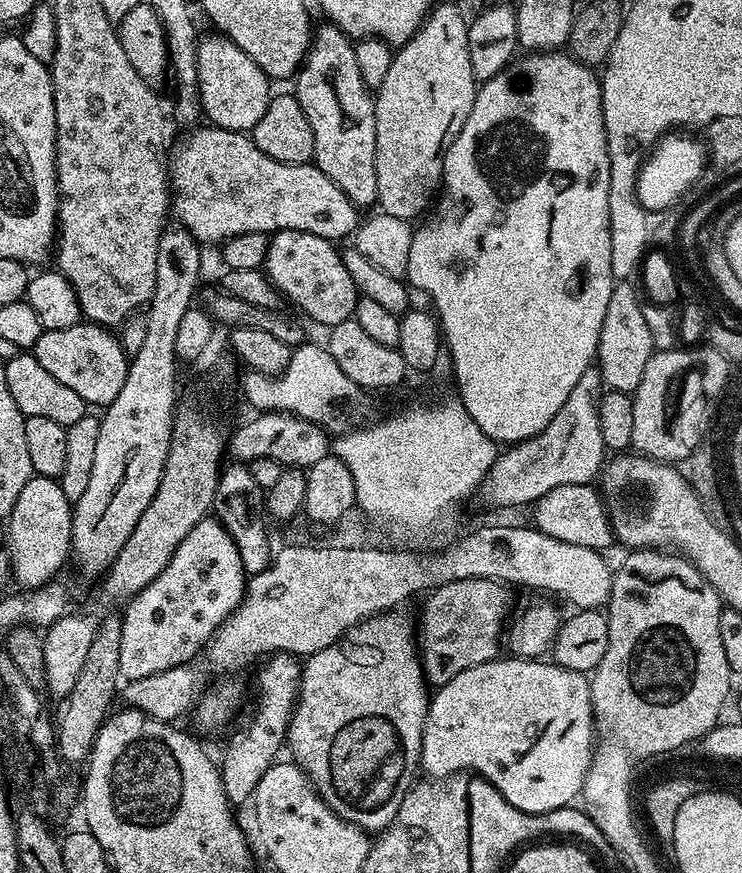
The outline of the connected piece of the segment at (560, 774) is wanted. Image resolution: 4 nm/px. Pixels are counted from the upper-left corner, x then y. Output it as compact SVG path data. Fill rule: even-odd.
M497 658L490 662L482 662L482 666L470 666L470 670L462 670L462 674L450 678L450 682L439 685L431 693L428 702L428 713L422 734L422 750L419 767L424 768L429 777L454 776L457 774L475 774L481 780L489 780L499 792L508 799L515 808L523 812L553 812L559 808L569 807L581 795L581 788L586 778L588 767L594 751L594 741L598 735L592 710L592 686L589 677L582 672L566 670L555 662L547 662L540 658Z

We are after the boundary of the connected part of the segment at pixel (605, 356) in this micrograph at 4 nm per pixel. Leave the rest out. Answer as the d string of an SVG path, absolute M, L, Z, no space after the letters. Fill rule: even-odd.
M613 283L596 351L600 377L604 380L605 389L631 394L636 391L638 382L642 382L642 370L646 370L646 362L650 362L654 351L650 329L646 326L642 308L642 296L635 283Z

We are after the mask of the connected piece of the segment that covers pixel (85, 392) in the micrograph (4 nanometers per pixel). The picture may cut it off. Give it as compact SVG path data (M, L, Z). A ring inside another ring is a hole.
M81 322L66 330L44 331L30 352L38 358L38 362L42 362L42 367L49 374L58 378L58 382L70 386L70 390L74 390L85 405L107 406L118 398L118 390L122 390L122 384L126 382L130 363L129 357L124 357L119 338L112 332L115 331L105 325L91 322Z

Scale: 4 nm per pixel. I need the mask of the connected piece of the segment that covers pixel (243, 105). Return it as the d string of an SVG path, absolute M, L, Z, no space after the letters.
M201 35L196 46L196 69L198 70L196 86L203 115L209 116L212 119L209 121L215 127L225 128L231 132L251 133L258 118L262 118L262 114L266 114L266 106L270 99L270 91L268 92L270 77L260 69L258 62L254 62L254 58L250 58L250 54L246 54L246 50L234 46L234 42L230 42L228 36L211 35Z

